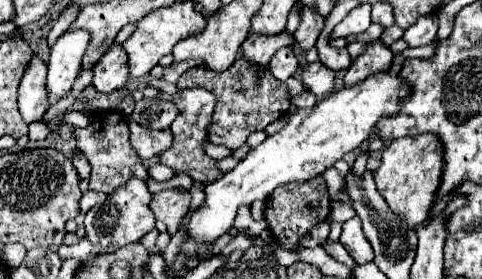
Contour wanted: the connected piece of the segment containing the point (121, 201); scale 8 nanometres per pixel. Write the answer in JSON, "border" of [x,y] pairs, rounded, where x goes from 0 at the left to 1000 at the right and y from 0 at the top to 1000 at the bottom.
{"border":[[[297,642],[263,649],[263,663],[222,699],[222,713],[210,735],[197,735],[189,756],[180,756],[176,771],[180,857],[218,871],[218,878],[234,878],[243,892],[268,871],[293,864],[293,849],[305,842],[322,814],[322,771],[309,742],[309,720],[313,720],[313,692],[305,685],[305,663]]]}

